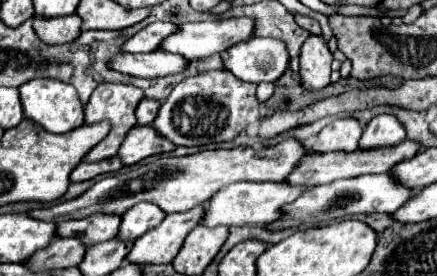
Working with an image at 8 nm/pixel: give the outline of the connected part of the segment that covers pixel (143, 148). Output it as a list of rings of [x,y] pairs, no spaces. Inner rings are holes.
[[[136,125],[128,137],[124,139],[118,157],[122,159],[124,165],[134,165],[150,155],[160,155],[166,151],[174,151],[176,145],[172,141],[168,141],[166,137],[162,137],[160,133],[156,133],[156,129],[152,129],[152,125],[148,127],[140,127]]]

